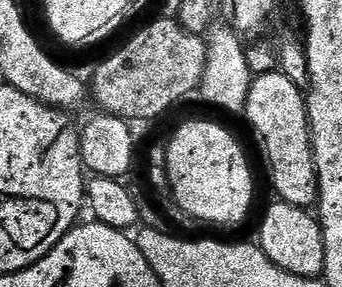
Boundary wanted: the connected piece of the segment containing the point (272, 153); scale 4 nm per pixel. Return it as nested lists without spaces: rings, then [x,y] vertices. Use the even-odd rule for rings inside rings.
[[[273,70],[255,75],[250,82],[250,93],[246,99],[244,116],[262,139],[266,160],[270,163],[270,180],[278,191],[277,199],[284,204],[309,209],[318,199],[318,175],[314,169],[314,147],[310,141],[310,119],[306,117],[306,96],[282,71]]]

